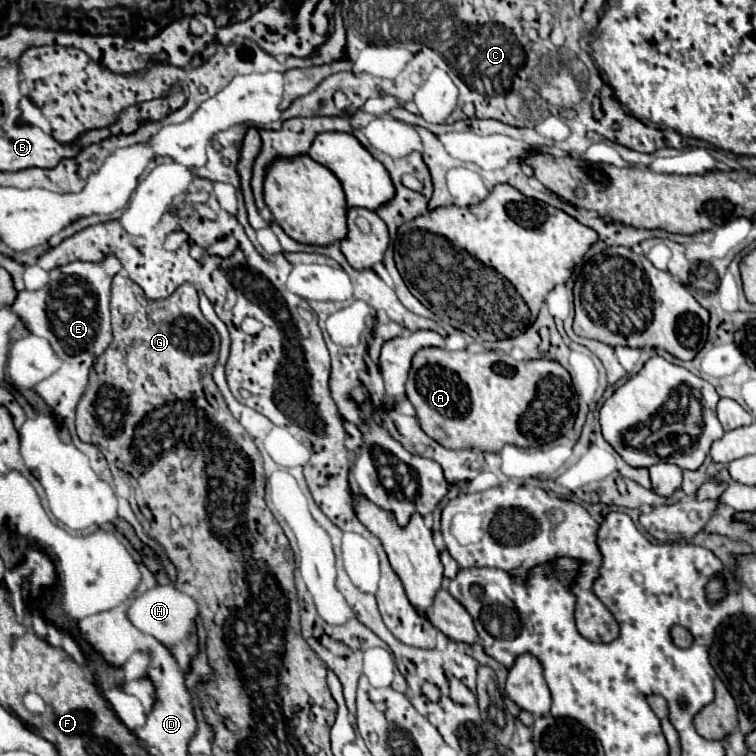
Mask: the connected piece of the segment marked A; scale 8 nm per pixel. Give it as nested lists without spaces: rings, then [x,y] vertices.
[[[424,348],[420,350],[414,360],[412,360],[412,368],[410,368],[410,376],[406,382],[406,396],[412,402],[412,406],[416,408],[416,418],[420,422],[420,428],[432,438],[436,440],[440,446],[450,448],[450,450],[458,450],[458,448],[476,448],[476,450],[484,450],[484,452],[498,452],[502,450],[504,444],[514,444],[514,446],[540,446],[540,444],[548,444],[558,440],[560,436],[564,436],[568,430],[572,430],[574,420],[576,420],[576,412],[578,412],[578,396],[572,388],[572,380],[566,368],[562,368],[558,362],[554,360],[530,360],[530,362],[518,362],[508,354],[490,354],[492,350],[488,350],[486,354],[470,354],[470,352],[450,352],[444,348]]]

